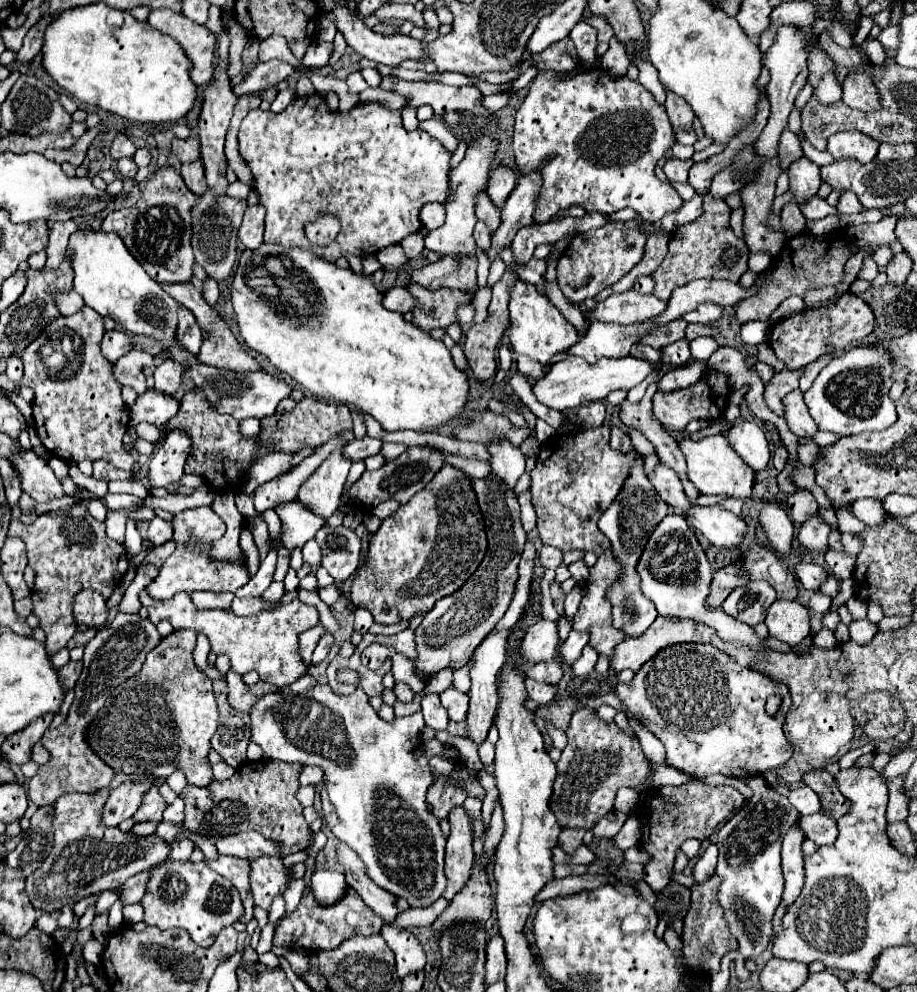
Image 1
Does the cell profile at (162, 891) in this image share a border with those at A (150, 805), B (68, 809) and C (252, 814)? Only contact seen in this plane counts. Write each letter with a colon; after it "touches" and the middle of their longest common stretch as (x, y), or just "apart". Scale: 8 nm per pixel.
A: apart
B: touches (158, 863)
C: apart

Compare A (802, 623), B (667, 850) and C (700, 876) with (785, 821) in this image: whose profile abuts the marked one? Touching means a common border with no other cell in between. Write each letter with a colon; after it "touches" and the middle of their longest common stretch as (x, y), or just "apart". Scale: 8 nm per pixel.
A: apart
B: touches (729, 818)
C: touches (718, 856)

